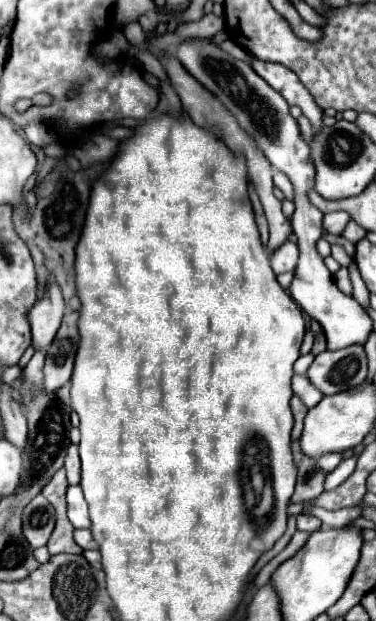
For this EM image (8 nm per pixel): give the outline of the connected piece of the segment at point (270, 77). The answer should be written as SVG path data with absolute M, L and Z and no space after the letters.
M260 59L252 61L252 69L270 85L274 87L286 101L288 105L296 105L302 109L302 113L310 119L314 131L320 131L324 127L322 123L322 109L314 103L312 95L306 91L306 87L302 87L298 75L294 75L294 71L276 65L276 63L264 63Z

